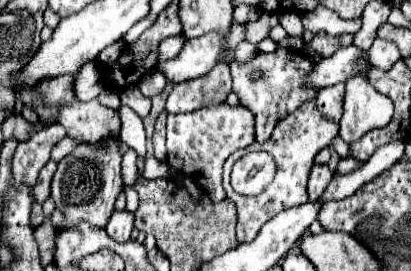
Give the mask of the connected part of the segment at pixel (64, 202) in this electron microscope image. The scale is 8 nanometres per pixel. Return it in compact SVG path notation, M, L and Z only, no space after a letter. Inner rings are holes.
M120 136L108 138L108 142L96 142L100 150L94 150L92 144L78 144L72 154L58 162L58 170L52 178L52 198L56 210L64 214L64 224L58 230L70 230L80 222L90 222L96 228L106 228L108 218L114 212L114 202L122 192L122 174L120 174Z

